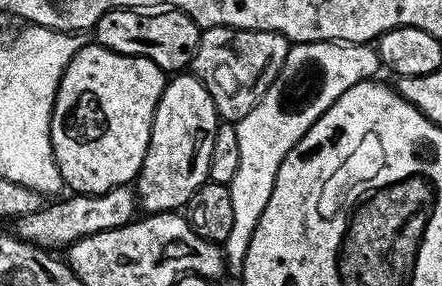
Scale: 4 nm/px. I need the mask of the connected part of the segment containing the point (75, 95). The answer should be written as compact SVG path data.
M86 45L75 55L58 85L52 110L52 152L65 188L81 195L97 195L135 180L146 157L154 113L165 82L165 72L159 65L141 55L123 55L99 45Z

